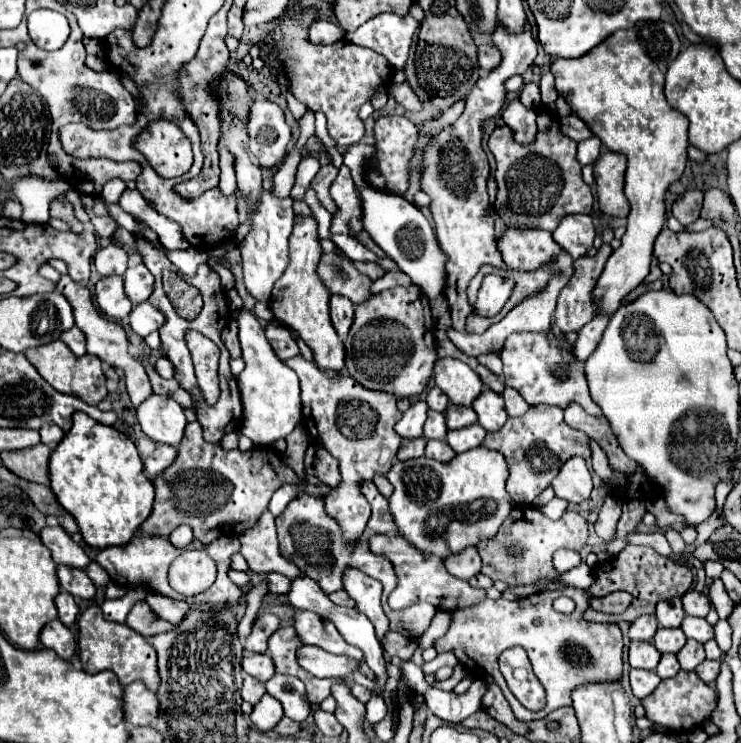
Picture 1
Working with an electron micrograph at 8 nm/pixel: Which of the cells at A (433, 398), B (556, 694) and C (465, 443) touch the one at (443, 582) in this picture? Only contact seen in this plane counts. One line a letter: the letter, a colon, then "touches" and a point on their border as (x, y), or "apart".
A: apart
B: touches (469, 607)
C: apart

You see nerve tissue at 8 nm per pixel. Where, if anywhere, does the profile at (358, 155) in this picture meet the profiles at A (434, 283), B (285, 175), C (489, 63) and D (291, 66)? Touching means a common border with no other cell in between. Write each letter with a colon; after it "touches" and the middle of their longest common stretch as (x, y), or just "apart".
A: touches (361, 192)
B: apart
C: apart
D: touches (352, 144)

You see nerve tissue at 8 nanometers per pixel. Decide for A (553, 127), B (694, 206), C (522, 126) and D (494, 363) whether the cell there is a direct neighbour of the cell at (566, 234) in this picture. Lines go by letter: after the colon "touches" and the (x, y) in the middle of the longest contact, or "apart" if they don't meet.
A: touches (567, 215)
B: apart
C: apart
D: apart

